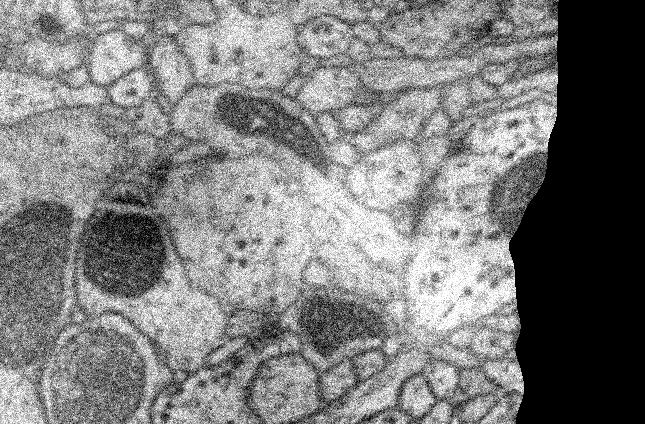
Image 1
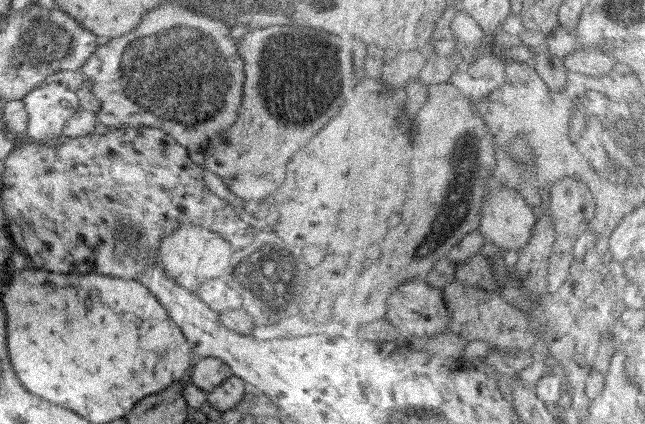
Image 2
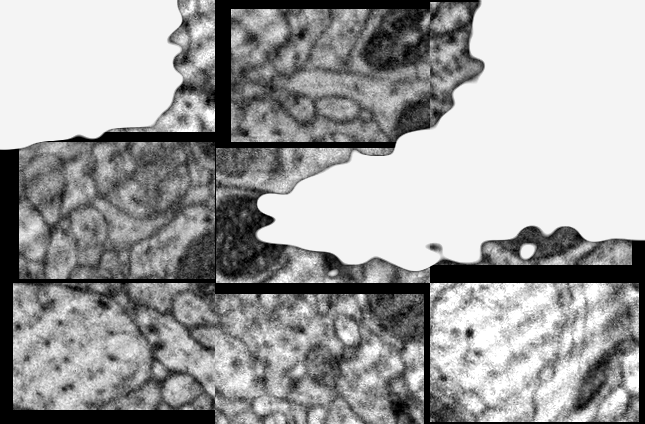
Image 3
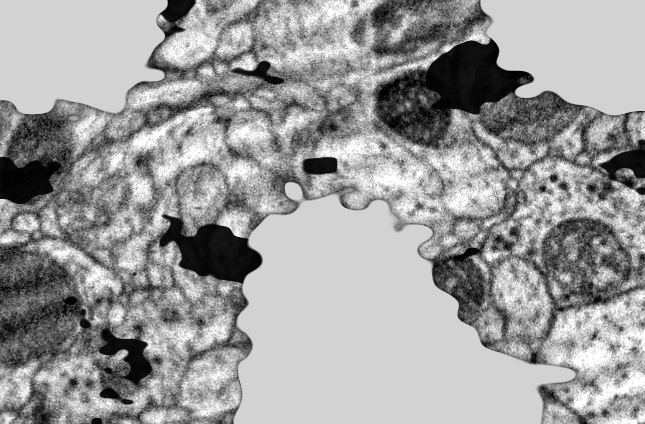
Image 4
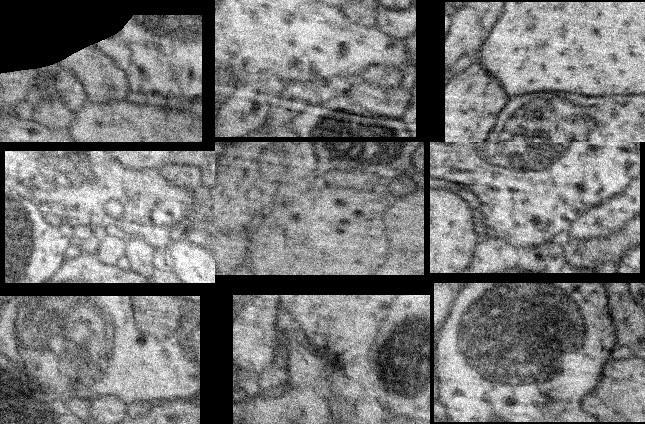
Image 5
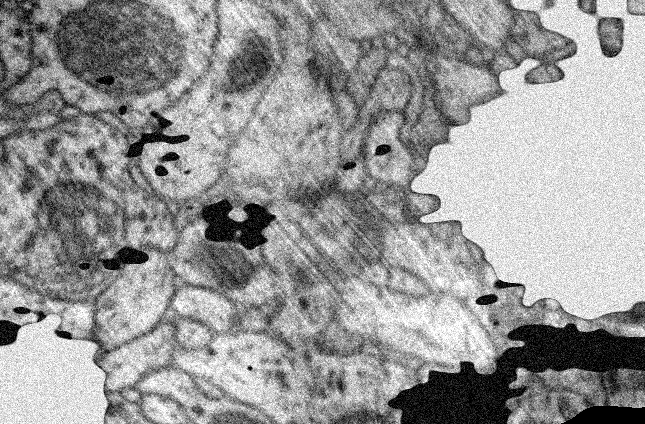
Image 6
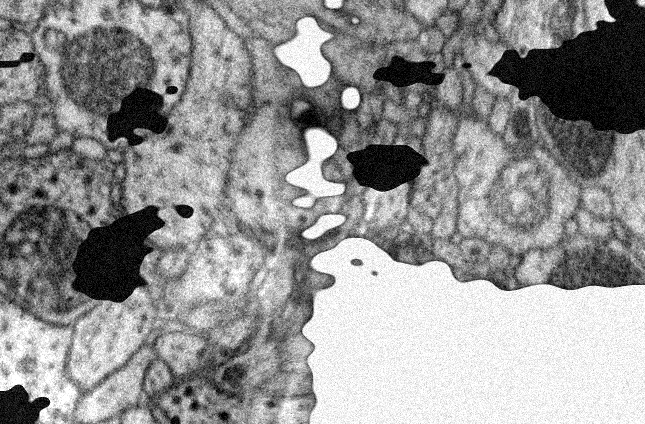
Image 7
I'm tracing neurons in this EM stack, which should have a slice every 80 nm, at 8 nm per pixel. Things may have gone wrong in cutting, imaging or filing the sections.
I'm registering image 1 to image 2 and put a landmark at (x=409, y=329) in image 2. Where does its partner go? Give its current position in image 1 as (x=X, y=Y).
(x=407, y=191)

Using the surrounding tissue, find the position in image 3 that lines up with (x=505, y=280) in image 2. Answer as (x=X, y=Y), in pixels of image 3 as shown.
(x=223, y=310)

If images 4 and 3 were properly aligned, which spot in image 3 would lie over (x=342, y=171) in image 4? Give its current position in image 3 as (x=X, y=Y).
(x=531, y=307)

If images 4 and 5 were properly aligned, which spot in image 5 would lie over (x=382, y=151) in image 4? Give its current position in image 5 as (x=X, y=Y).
(x=364, y=313)

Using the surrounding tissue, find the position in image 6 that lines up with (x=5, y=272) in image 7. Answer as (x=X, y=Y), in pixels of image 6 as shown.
(x=30, y=266)

